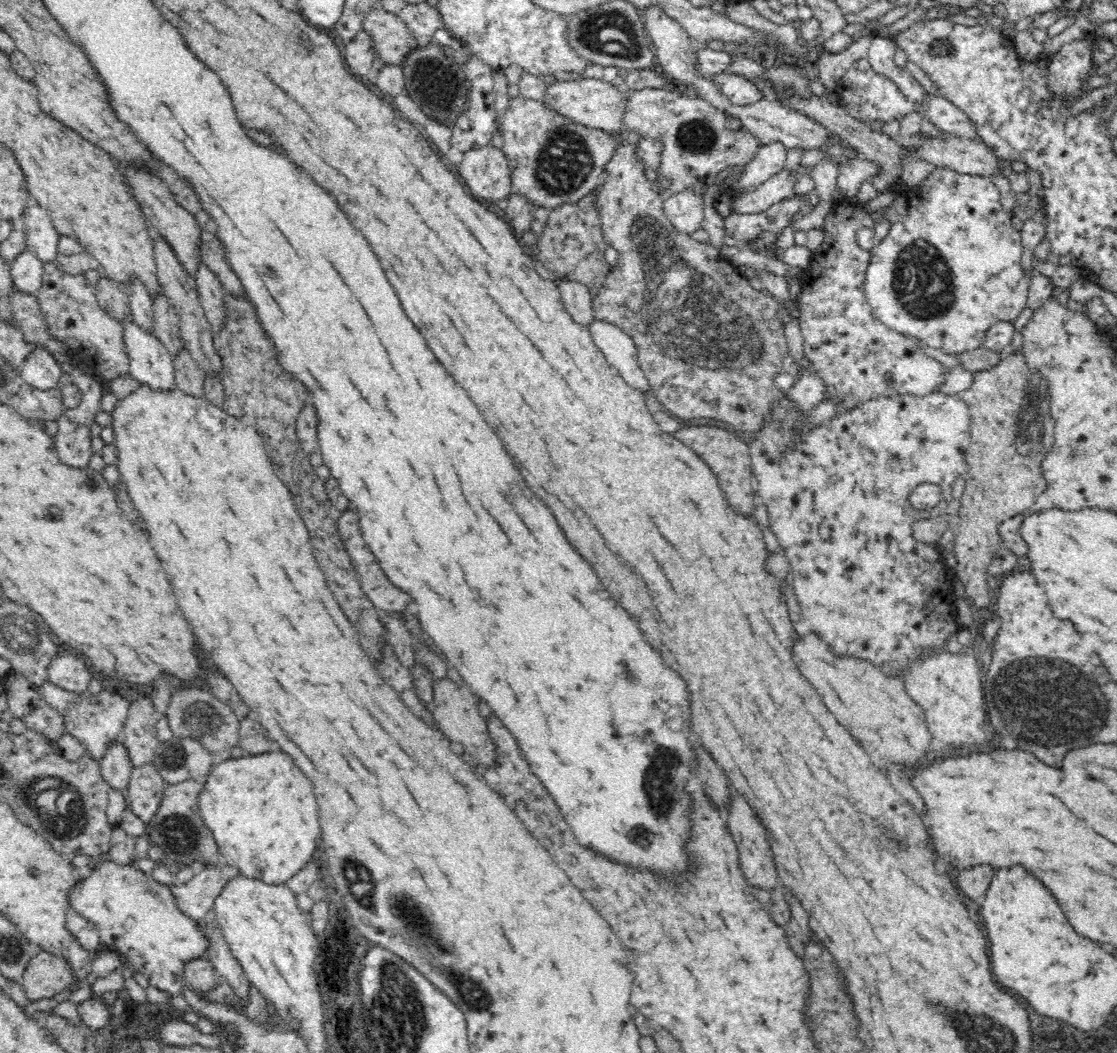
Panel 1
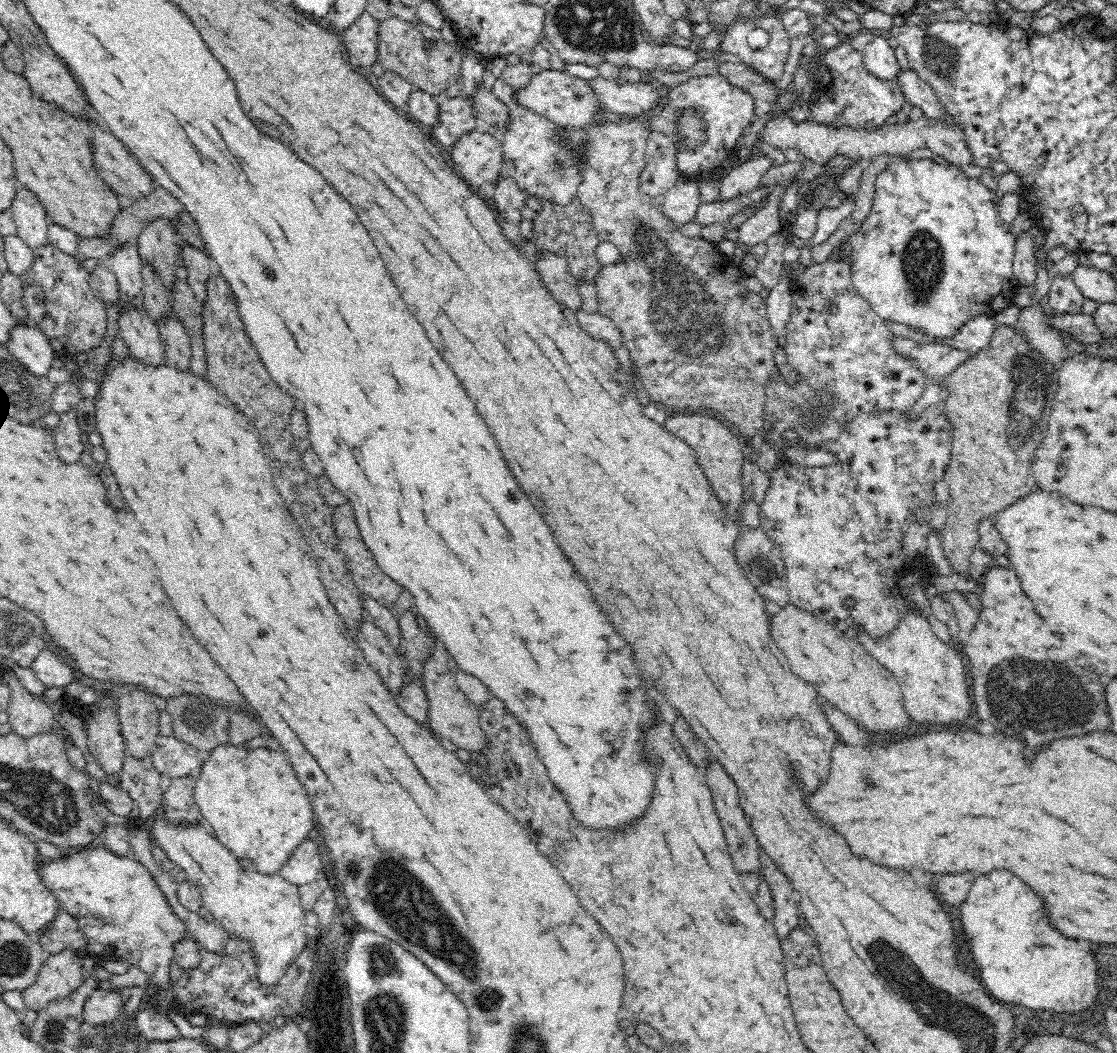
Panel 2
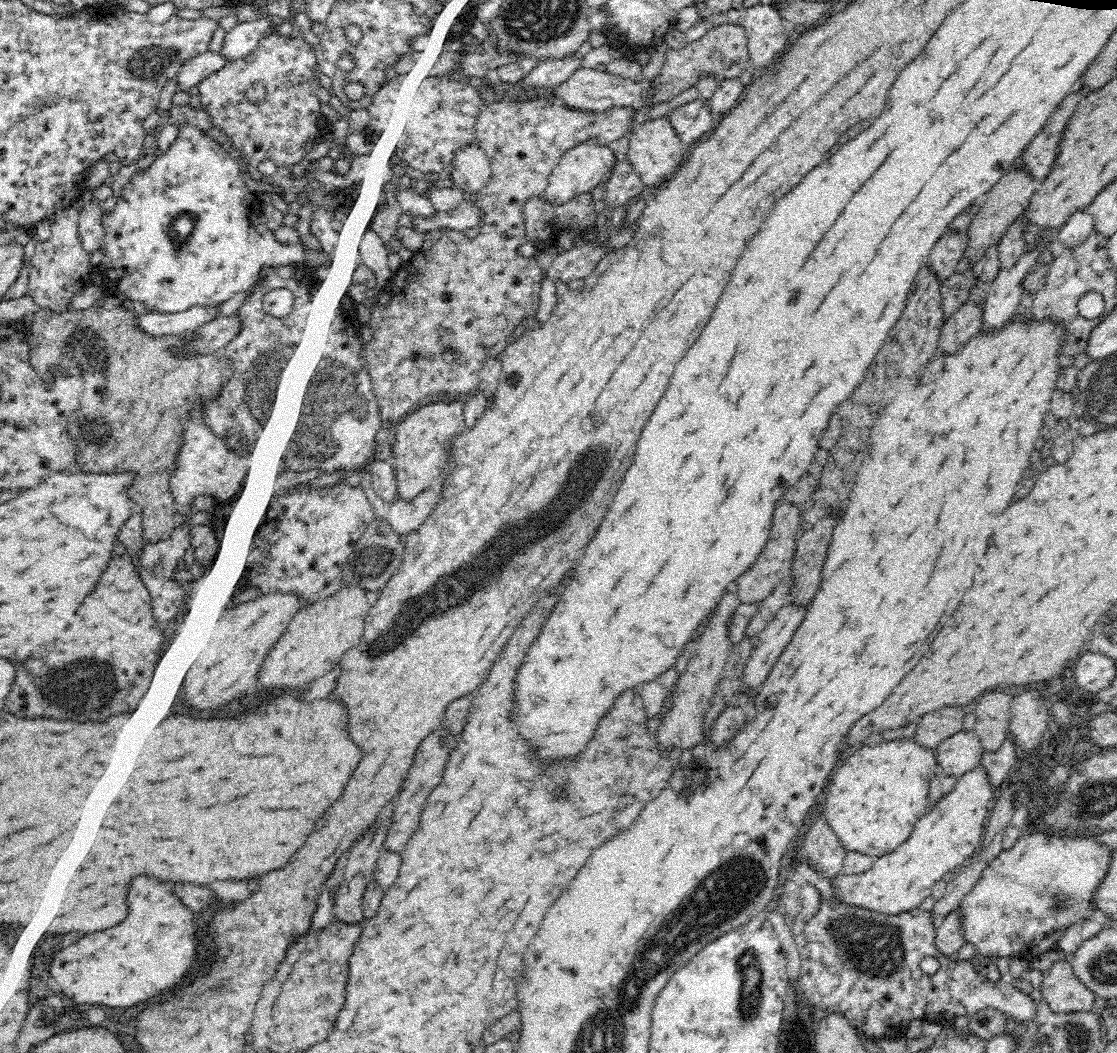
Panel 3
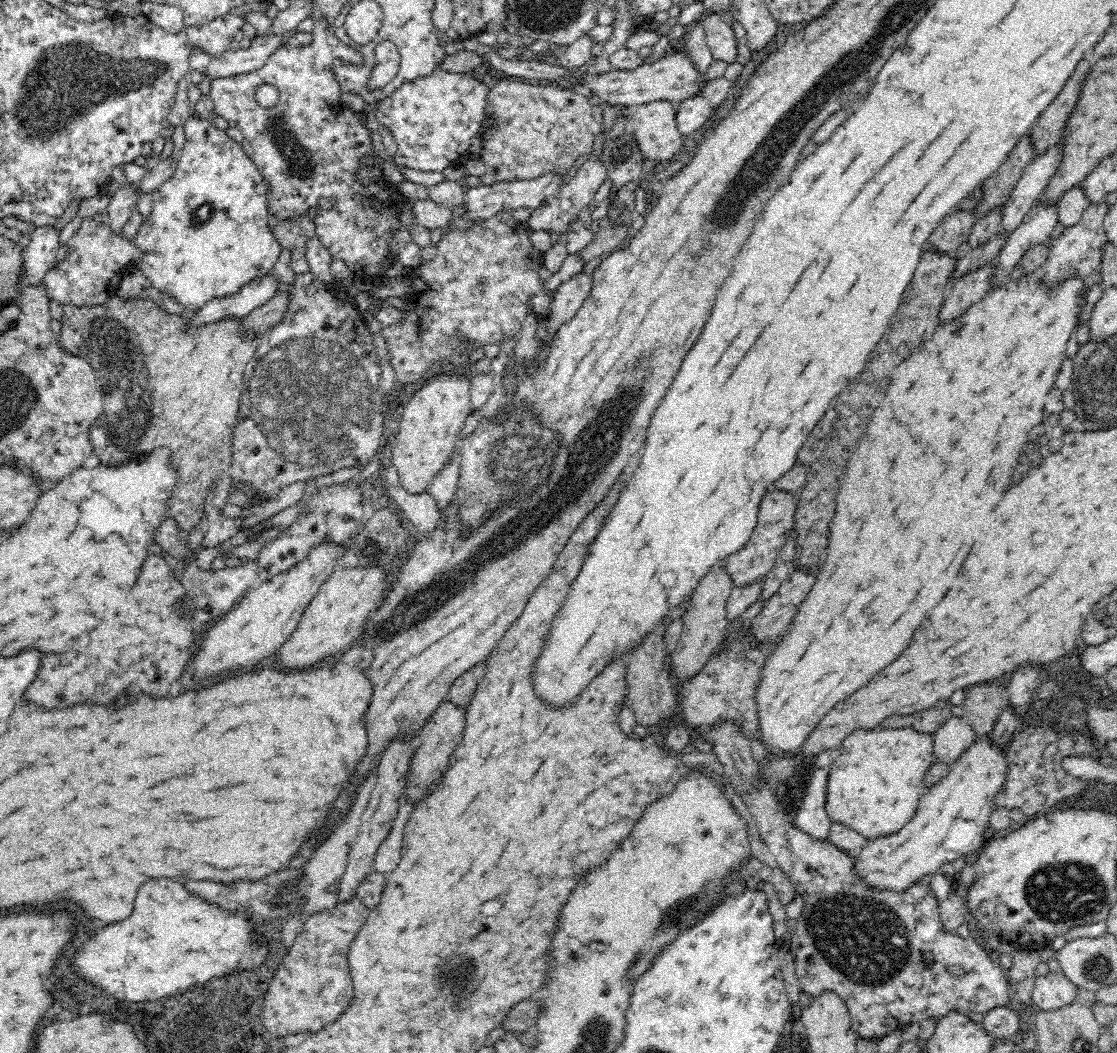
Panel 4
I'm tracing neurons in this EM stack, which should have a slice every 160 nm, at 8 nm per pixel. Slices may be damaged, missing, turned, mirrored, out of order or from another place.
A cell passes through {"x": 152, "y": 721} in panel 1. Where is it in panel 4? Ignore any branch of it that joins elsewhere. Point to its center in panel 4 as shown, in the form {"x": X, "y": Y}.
{"x": 982, "y": 710}

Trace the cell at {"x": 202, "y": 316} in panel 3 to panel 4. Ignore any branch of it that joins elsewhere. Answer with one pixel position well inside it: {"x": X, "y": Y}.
{"x": 260, "y": 291}

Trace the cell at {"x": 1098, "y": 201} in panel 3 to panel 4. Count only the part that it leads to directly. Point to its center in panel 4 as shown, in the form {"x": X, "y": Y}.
{"x": 1108, "y": 177}

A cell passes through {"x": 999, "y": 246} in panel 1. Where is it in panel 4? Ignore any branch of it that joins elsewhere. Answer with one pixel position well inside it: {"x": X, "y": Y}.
{"x": 208, "y": 236}

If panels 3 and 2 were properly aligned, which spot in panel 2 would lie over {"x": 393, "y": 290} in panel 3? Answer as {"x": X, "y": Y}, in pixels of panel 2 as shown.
{"x": 730, "y": 287}

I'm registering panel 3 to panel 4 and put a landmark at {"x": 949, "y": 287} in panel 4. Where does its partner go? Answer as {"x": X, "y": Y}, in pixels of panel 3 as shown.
{"x": 961, "y": 292}

